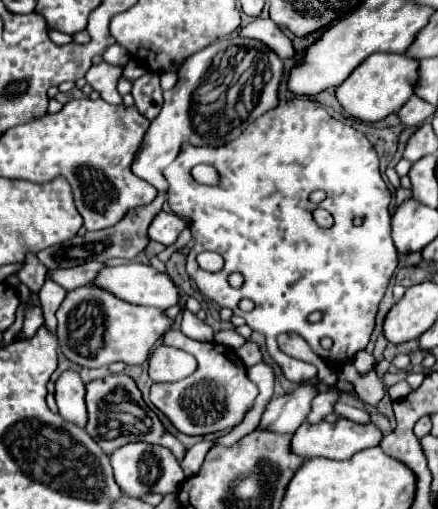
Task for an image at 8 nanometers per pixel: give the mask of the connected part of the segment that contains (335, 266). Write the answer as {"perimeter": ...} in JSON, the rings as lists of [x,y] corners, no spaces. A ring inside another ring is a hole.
{"perimeter":[[[291,98],[291,100],[287,100],[287,102],[281,102],[275,110],[269,110],[267,114],[259,116],[251,126],[247,126],[247,130],[243,130],[241,136],[237,136],[235,140],[231,140],[231,142],[227,142],[227,144],[221,144],[221,146],[207,146],[207,148],[203,148],[203,146],[197,148],[197,146],[183,144],[179,156],[175,158],[175,162],[173,162],[163,174],[165,174],[165,178],[169,180],[167,202],[169,202],[171,210],[173,210],[177,216],[189,220],[189,230],[191,230],[193,240],[195,240],[195,244],[193,244],[193,248],[191,248],[191,252],[189,252],[189,256],[187,256],[187,272],[189,272],[189,276],[195,280],[195,284],[197,284],[197,288],[199,288],[199,292],[201,292],[203,296],[215,300],[221,308],[231,308],[235,316],[243,316],[243,318],[247,320],[247,324],[249,324],[253,330],[261,332],[261,334],[267,338],[267,352],[269,352],[271,358],[281,366],[283,374],[285,374],[291,382],[297,382],[297,384],[299,384],[299,382],[313,380],[315,374],[317,374],[317,368],[315,368],[313,364],[307,364],[307,362],[303,362],[303,360],[291,358],[291,356],[283,354],[281,350],[277,350],[277,336],[279,336],[281,332],[295,332],[295,334],[303,336],[303,338],[309,342],[309,346],[313,348],[313,352],[317,352],[317,354],[319,354],[321,358],[325,358],[325,360],[331,360],[331,364],[333,364],[335,370],[339,370],[341,366],[349,364],[349,362],[353,360],[353,356],[355,356],[359,350],[363,350],[363,348],[367,346],[369,336],[371,336],[371,332],[373,332],[373,328],[375,328],[375,314],[377,314],[377,310],[379,310],[379,302],[381,302],[381,298],[383,298],[383,294],[385,294],[385,290],[387,290],[387,284],[389,284],[389,280],[391,280],[395,268],[397,268],[397,256],[399,256],[399,252],[395,250],[395,244],[393,244],[393,238],[391,238],[391,214],[389,214],[389,200],[391,200],[391,194],[389,194],[389,188],[385,186],[385,182],[383,182],[383,178],[381,178],[381,174],[379,174],[379,158],[377,158],[377,152],[375,152],[375,148],[371,146],[371,142],[369,142],[361,132],[357,132],[357,130],[353,130],[351,126],[347,126],[347,124],[343,124],[343,122],[331,118],[331,116],[329,116],[321,106],[317,106],[313,100],[307,100],[307,98],[295,98],[295,100],[293,100],[293,98]],[[197,164],[211,164],[211,166],[219,172],[219,184],[217,184],[217,186],[205,186],[205,184],[195,182],[193,176],[191,176],[191,168],[197,166]],[[313,190],[323,190],[323,192],[327,194],[327,198],[325,198],[321,204],[311,204],[311,202],[309,202],[309,194],[311,194]],[[315,208],[325,208],[325,210],[331,212],[331,216],[333,216],[333,220],[335,220],[331,228],[319,228],[319,226],[315,224],[315,220],[313,220],[313,210],[315,210]],[[357,216],[363,220],[361,226],[355,226],[355,224],[353,224],[353,220],[355,220]],[[205,250],[217,252],[217,254],[221,254],[221,256],[225,258],[225,266],[223,266],[221,272],[205,272],[205,270],[201,270],[201,268],[197,266],[197,260],[195,260],[195,258],[197,258],[199,252],[205,252]],[[231,272],[241,272],[241,274],[243,274],[243,278],[245,278],[243,288],[231,288],[231,286],[227,284],[227,276],[229,276]],[[241,298],[251,298],[251,300],[255,302],[255,310],[253,310],[253,312],[241,312],[239,306],[237,306]],[[311,312],[321,312],[321,320],[319,320],[317,324],[309,324],[309,322],[307,322],[307,314],[311,314]],[[323,336],[329,336],[329,338],[333,340],[333,346],[329,348],[329,352],[323,350],[321,344],[319,344],[319,340],[321,340]]]}

